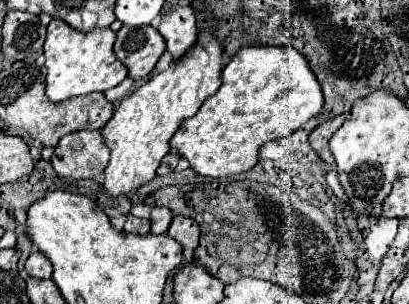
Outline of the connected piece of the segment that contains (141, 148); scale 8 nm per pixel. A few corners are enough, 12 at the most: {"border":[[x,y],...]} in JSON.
{"border":[[210,31],[102,129],[104,195],[156,177],[182,121],[220,89]]}

